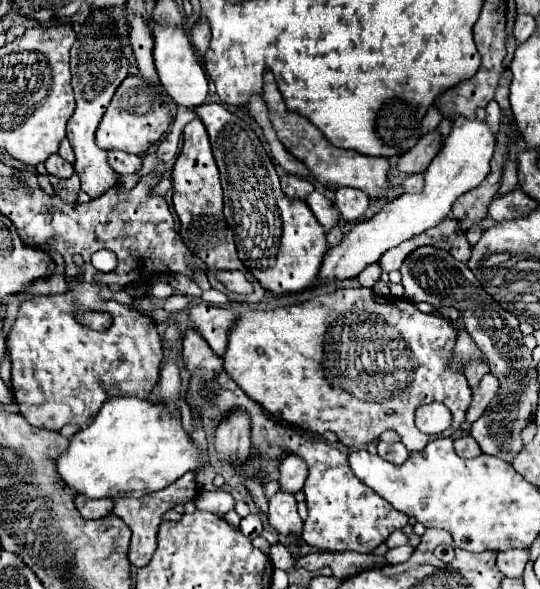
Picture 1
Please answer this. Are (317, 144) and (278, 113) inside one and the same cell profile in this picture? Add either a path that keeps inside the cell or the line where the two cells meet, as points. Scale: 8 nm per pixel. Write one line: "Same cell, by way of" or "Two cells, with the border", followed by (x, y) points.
Same cell, by way of (296, 130)

